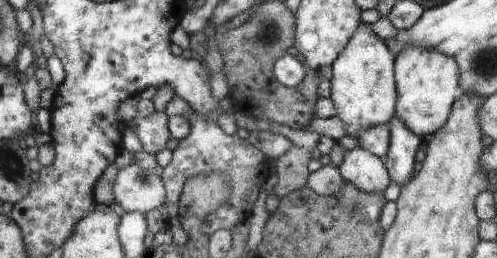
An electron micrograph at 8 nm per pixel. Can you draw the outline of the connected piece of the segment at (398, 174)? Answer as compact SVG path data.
M397 116L390 122L389 128L390 146L388 146L386 162L383 163L391 180L394 180L402 188L415 175L416 152L418 152L422 140L404 128L404 124L398 120Z

